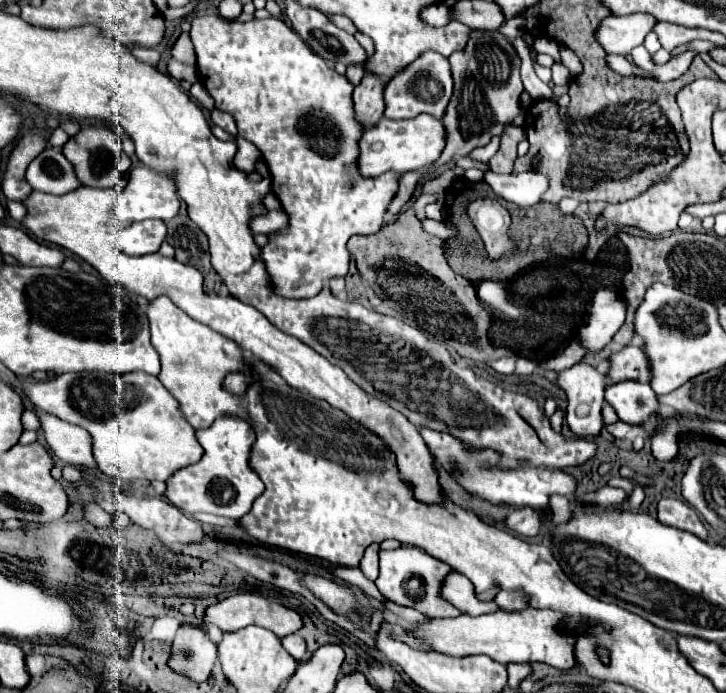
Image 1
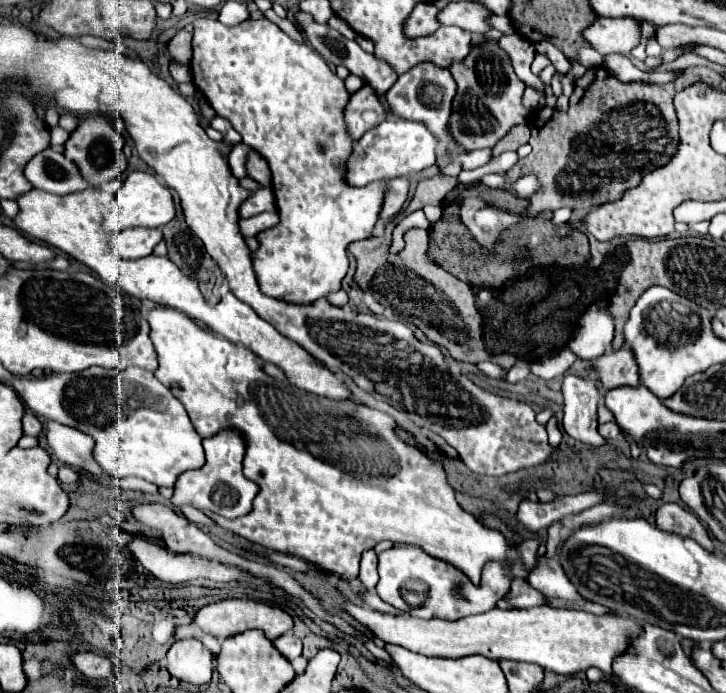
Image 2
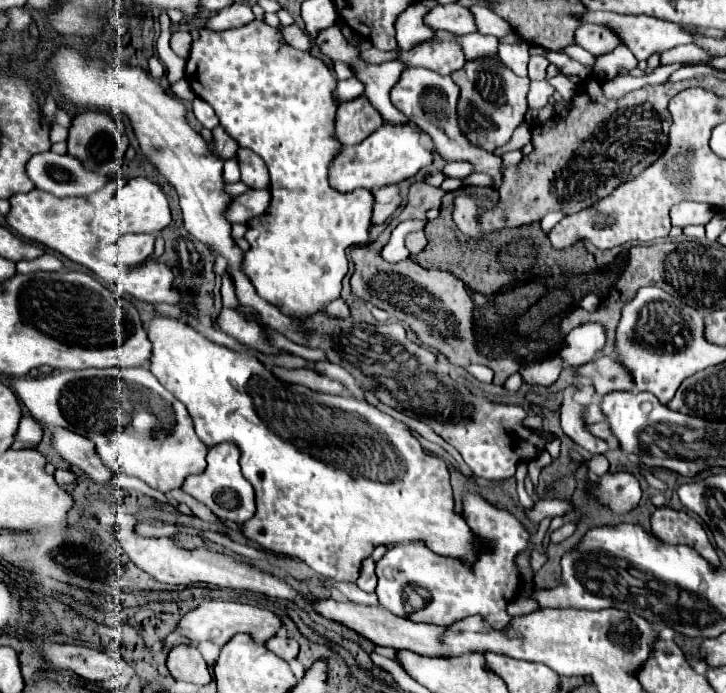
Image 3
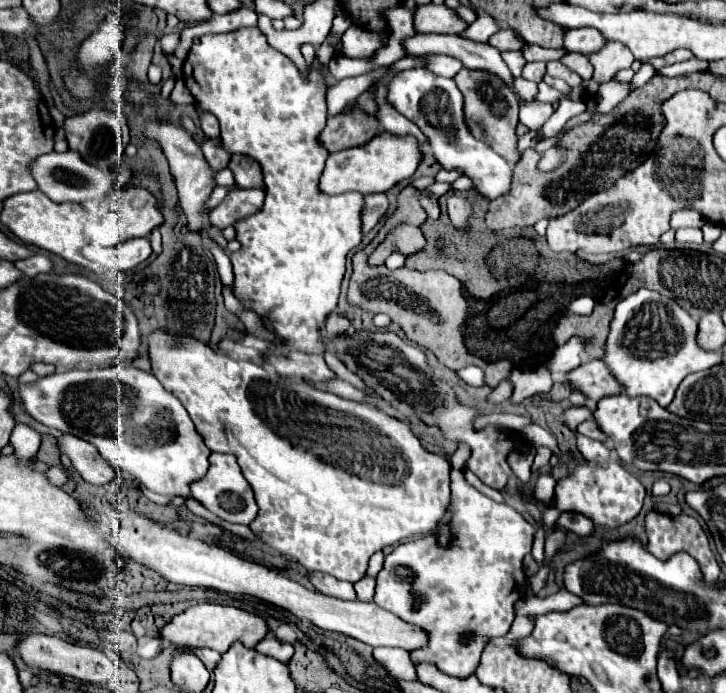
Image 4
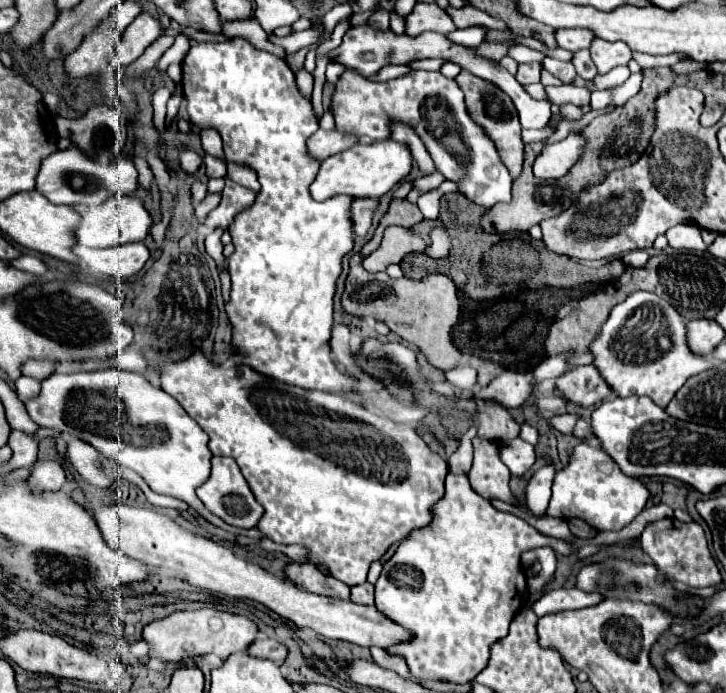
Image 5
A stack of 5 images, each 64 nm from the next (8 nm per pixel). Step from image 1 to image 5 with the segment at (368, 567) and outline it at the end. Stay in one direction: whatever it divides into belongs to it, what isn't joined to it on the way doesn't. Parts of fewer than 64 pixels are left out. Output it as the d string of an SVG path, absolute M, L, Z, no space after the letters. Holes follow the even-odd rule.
M366 582L360 586L352 586L352 598L356 604L374 604L374 584Z

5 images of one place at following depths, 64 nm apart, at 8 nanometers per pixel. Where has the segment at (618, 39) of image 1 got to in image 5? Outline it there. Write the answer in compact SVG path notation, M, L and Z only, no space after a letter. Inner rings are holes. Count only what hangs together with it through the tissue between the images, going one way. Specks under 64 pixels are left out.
M578 28L578 30L556 30L556 40L560 48L566 48L570 52L578 52L582 48L590 48L594 40L594 32L588 32L588 28Z

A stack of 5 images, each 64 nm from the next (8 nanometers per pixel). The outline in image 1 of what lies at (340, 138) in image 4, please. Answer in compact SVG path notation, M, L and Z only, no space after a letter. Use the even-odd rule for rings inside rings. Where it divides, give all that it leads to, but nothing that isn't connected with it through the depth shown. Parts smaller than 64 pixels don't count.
M366 72L360 84L354 88L354 110L356 118L362 122L364 128L374 128L384 112L384 82L378 74Z

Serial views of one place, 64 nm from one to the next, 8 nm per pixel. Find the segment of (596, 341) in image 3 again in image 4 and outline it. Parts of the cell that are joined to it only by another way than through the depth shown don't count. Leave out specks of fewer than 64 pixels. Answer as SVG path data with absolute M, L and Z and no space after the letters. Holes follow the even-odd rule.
M574 336L574 338L570 338L566 344L562 344L562 346L554 352L552 360L548 362L550 372L552 372L554 376L562 372L562 376L564 376L564 374L568 374L570 370L574 370L576 366L580 366L582 362L586 362L586 360L588 360L588 354L586 354L586 350L584 350L584 344L586 344L586 342L588 342L586 338Z

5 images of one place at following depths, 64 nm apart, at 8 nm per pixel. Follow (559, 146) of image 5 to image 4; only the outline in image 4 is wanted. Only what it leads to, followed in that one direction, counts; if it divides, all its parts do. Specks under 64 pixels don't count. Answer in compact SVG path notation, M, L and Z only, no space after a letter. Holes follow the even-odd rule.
M550 148L550 150L546 150L544 154L542 154L542 160L540 160L540 168L542 170L552 170L562 158L560 158L560 150L556 150L556 148Z

